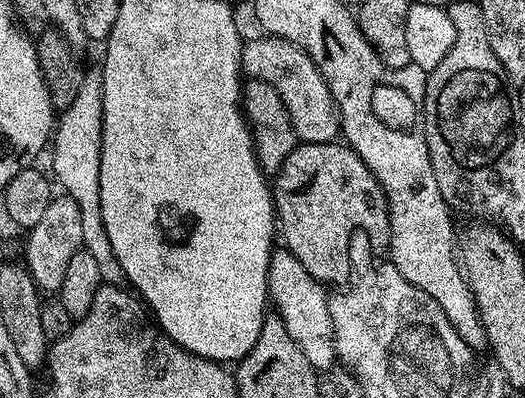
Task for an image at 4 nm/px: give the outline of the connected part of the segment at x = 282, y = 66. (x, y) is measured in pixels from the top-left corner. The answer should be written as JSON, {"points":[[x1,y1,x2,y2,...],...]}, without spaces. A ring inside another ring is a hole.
{"points":[[274,36,258,37,252,42,245,43,244,46,242,43,242,73,248,79,260,78,273,84,273,88,277,88,277,92,293,120,295,136,300,143,321,144,336,141,341,134,339,107,335,104,335,97,331,95,329,84,319,71,319,65,303,49,295,46,289,40]]}

